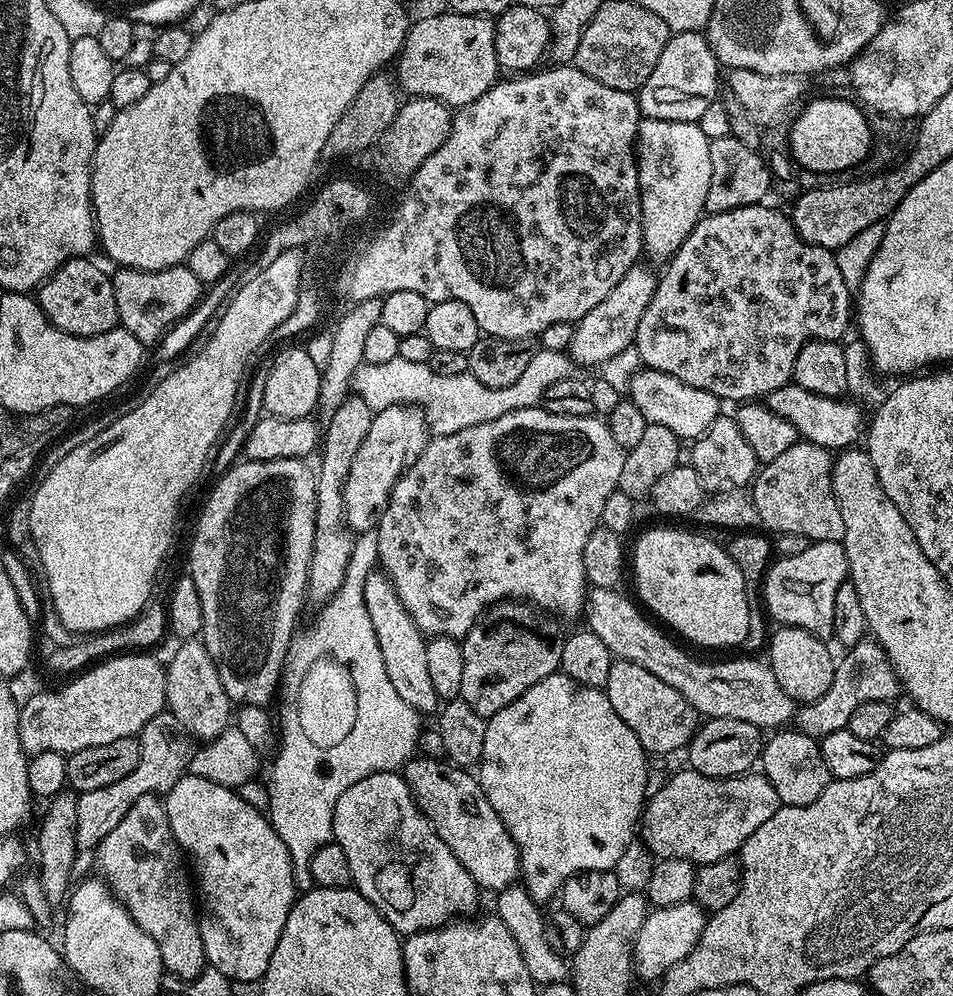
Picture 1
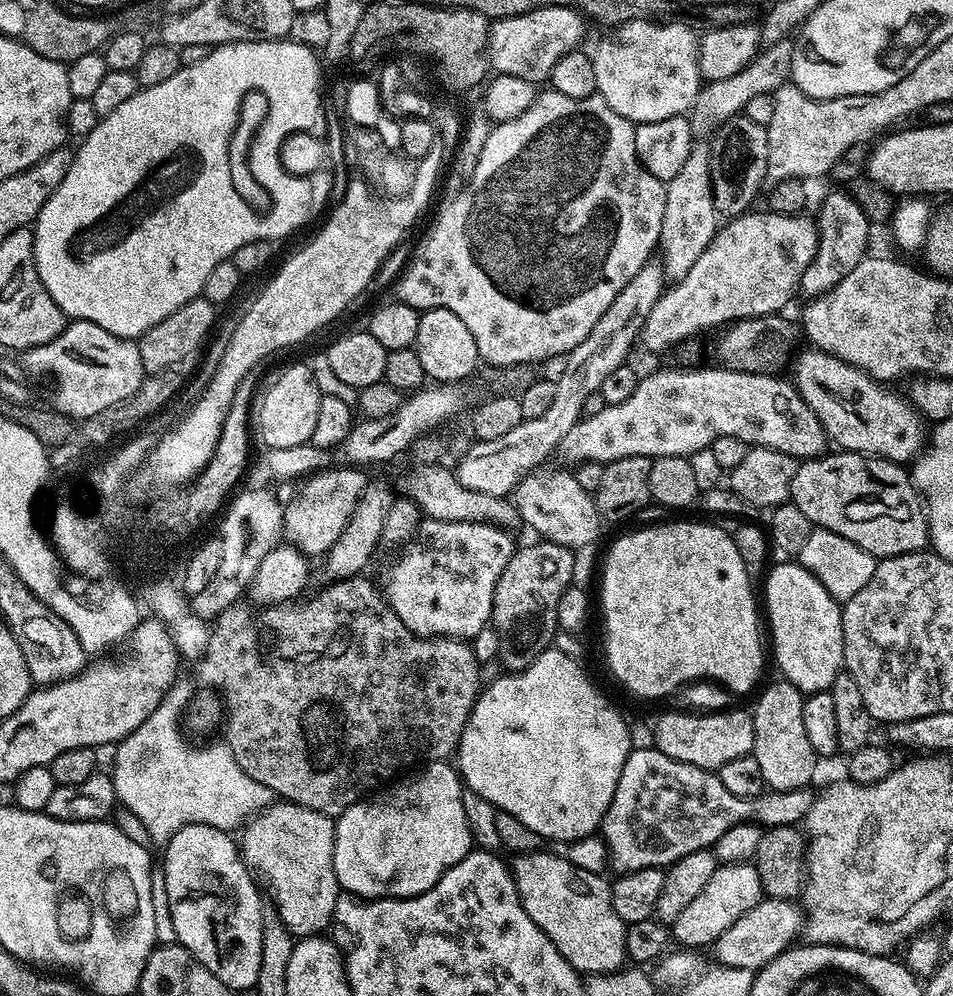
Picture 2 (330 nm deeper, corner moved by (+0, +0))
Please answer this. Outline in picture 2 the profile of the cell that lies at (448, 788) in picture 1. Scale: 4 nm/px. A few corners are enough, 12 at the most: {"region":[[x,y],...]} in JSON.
{"region":[[517,855],[526,914],[577,972],[628,960],[609,881],[567,855]]}

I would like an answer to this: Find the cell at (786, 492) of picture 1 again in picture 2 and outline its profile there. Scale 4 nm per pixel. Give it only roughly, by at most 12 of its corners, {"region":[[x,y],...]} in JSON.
{"region":[[843,450],[797,463],[790,503],[877,558],[925,551],[909,469]]}

